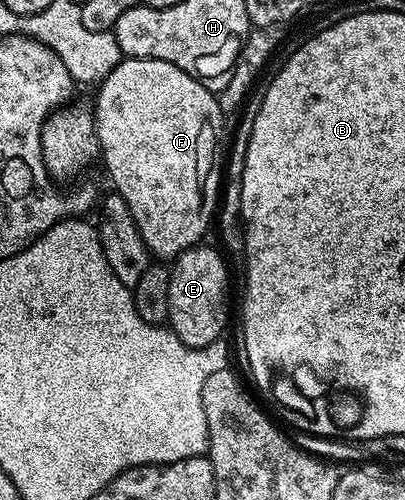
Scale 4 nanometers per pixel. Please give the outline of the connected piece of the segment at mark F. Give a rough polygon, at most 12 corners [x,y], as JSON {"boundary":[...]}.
{"boundary":[[162,59],[99,82],[96,138],[149,254],[201,244],[220,102]]}

